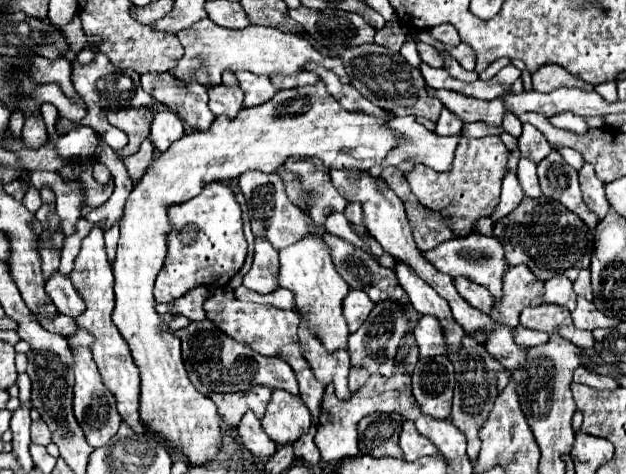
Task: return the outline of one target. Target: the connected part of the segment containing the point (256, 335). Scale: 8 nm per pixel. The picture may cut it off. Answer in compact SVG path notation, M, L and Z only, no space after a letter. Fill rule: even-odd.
M219 287L205 301L205 313L207 313L207 319L211 319L223 333L239 339L241 343L247 343L249 347L253 347L255 351L259 351L263 355L273 355L273 357L281 357L283 361L287 361L299 381L301 399L309 407L313 419L319 419L319 415L321 415L319 409L321 409L325 385L315 379L307 359L303 357L303 353L299 349L299 339L297 339L299 315L295 311L281 311L277 307L259 305L259 303L243 303L243 301L235 299L231 287Z

